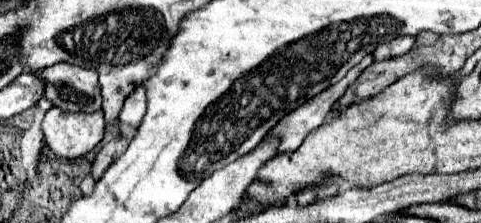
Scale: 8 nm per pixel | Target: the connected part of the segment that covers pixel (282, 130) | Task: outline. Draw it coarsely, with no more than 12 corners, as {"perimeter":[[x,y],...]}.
{"perimeter":[[371,62],[353,66],[343,80],[289,112],[271,130],[279,152],[297,150],[325,122],[345,88]]}

